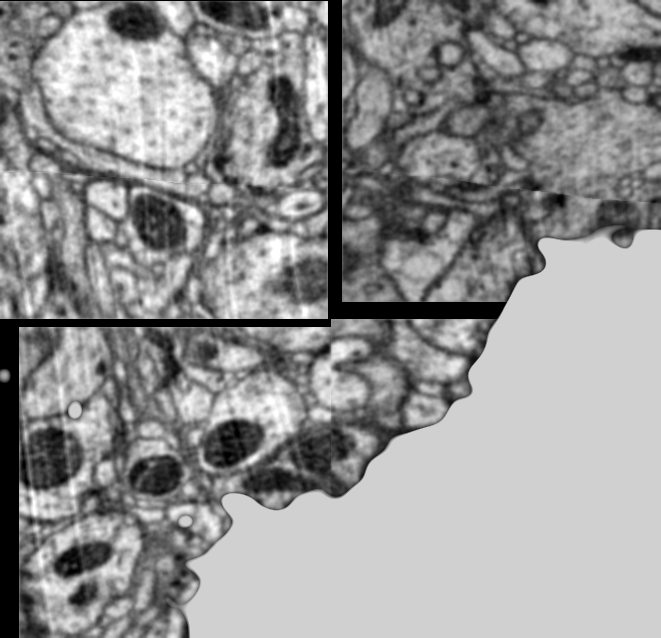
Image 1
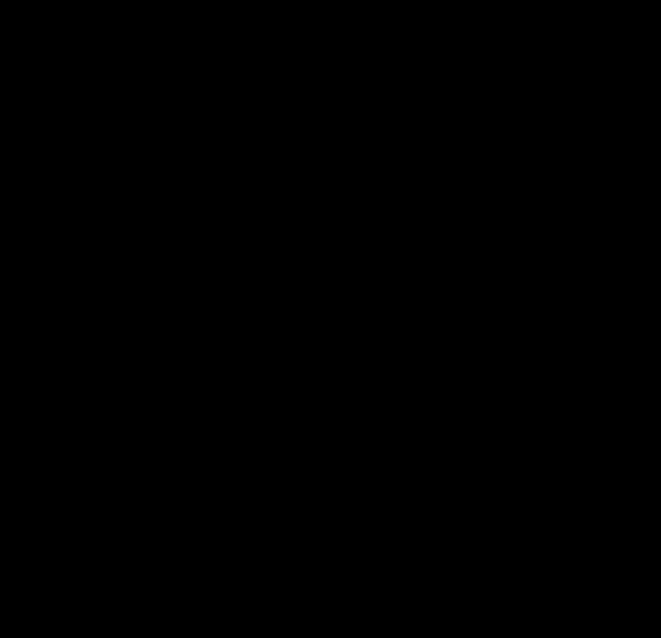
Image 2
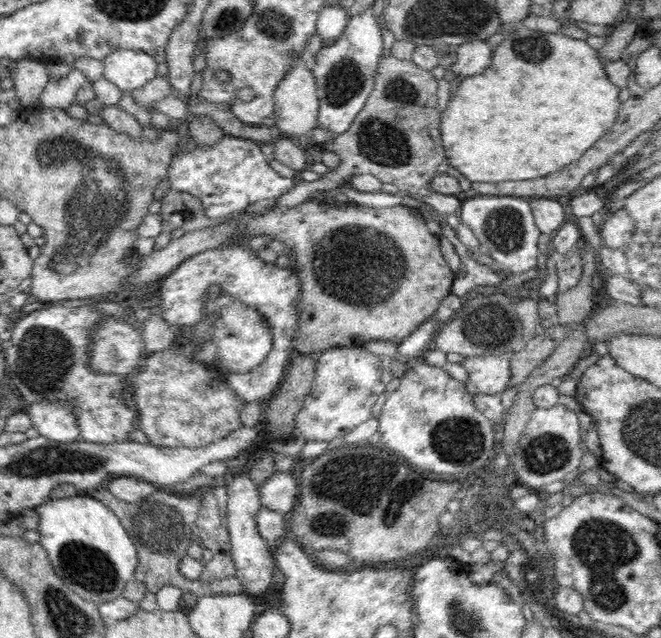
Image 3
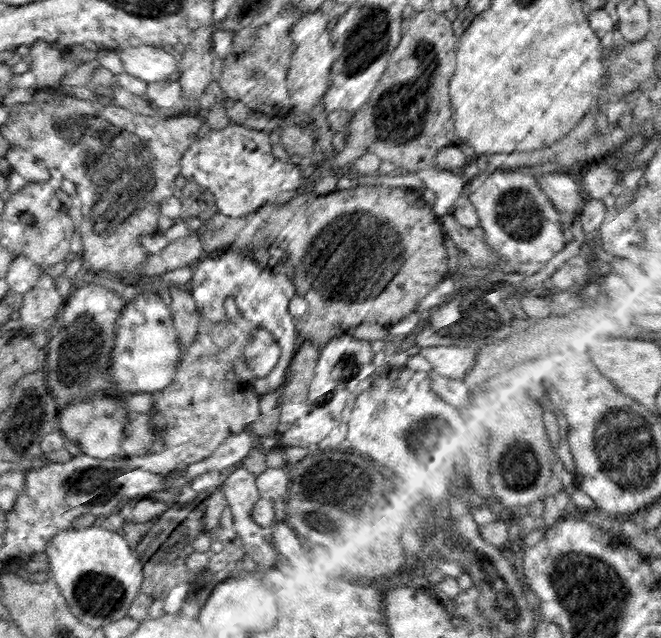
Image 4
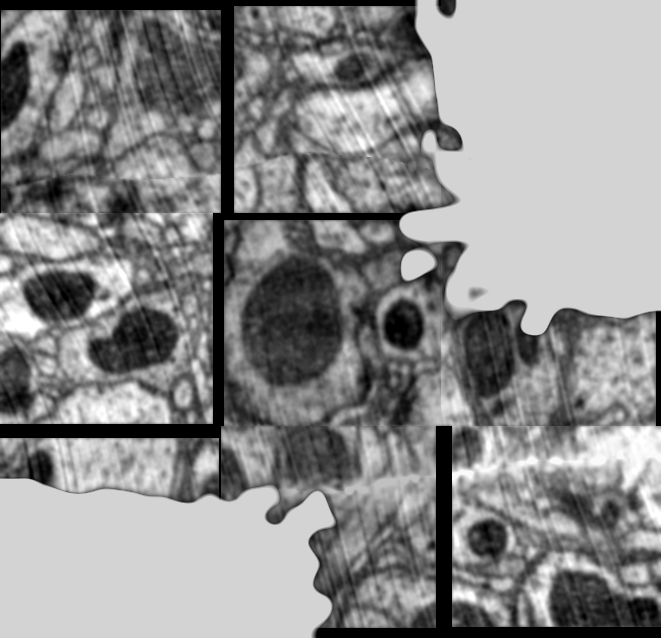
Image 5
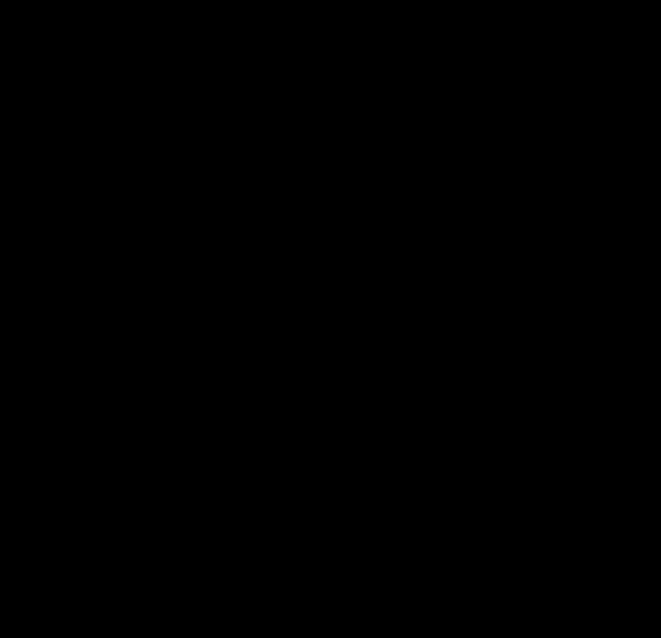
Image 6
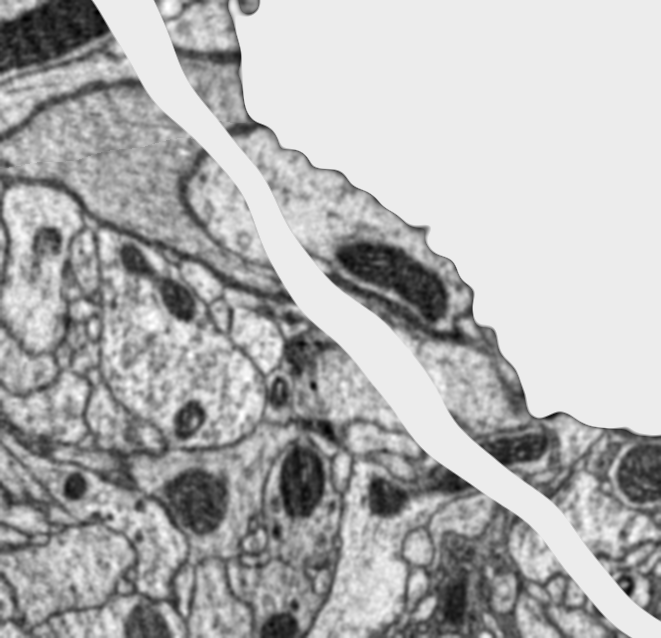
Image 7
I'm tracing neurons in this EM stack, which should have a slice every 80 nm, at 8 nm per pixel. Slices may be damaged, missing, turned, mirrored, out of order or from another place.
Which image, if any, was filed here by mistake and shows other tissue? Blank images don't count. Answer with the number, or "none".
7

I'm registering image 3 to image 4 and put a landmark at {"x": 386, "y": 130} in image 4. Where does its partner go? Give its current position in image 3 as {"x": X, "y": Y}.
{"x": 375, "y": 156}

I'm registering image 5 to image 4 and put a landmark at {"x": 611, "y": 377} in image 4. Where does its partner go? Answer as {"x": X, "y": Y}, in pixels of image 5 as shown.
{"x": 377, "y": 617}

